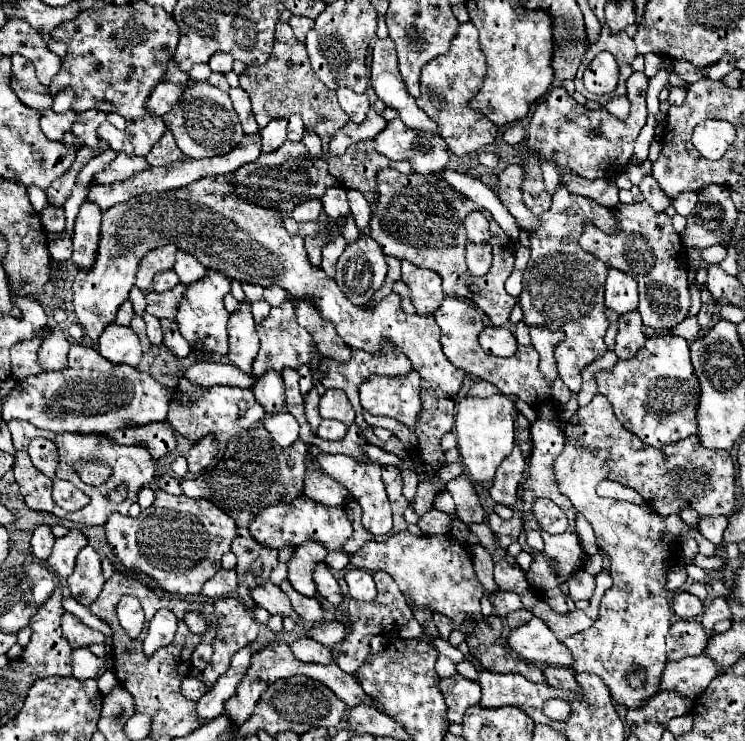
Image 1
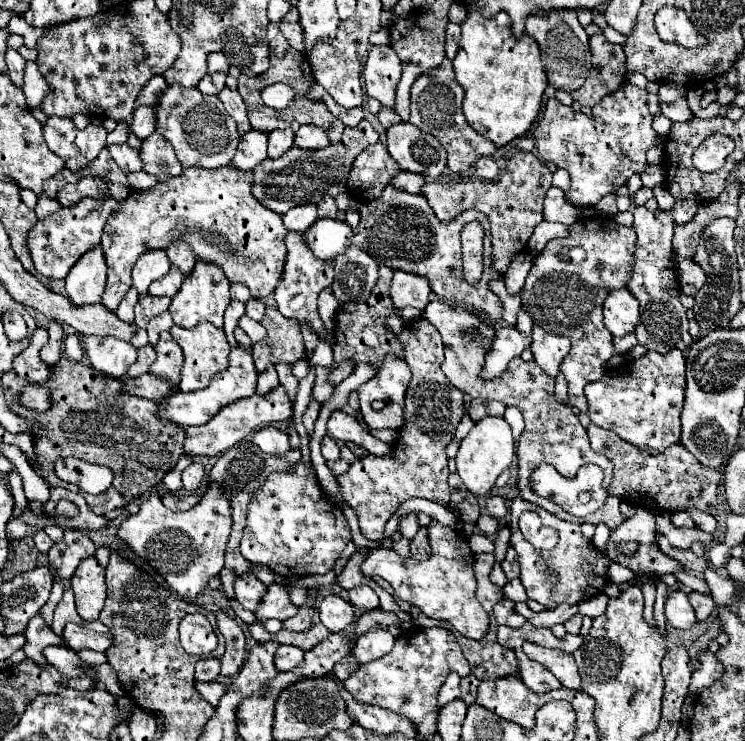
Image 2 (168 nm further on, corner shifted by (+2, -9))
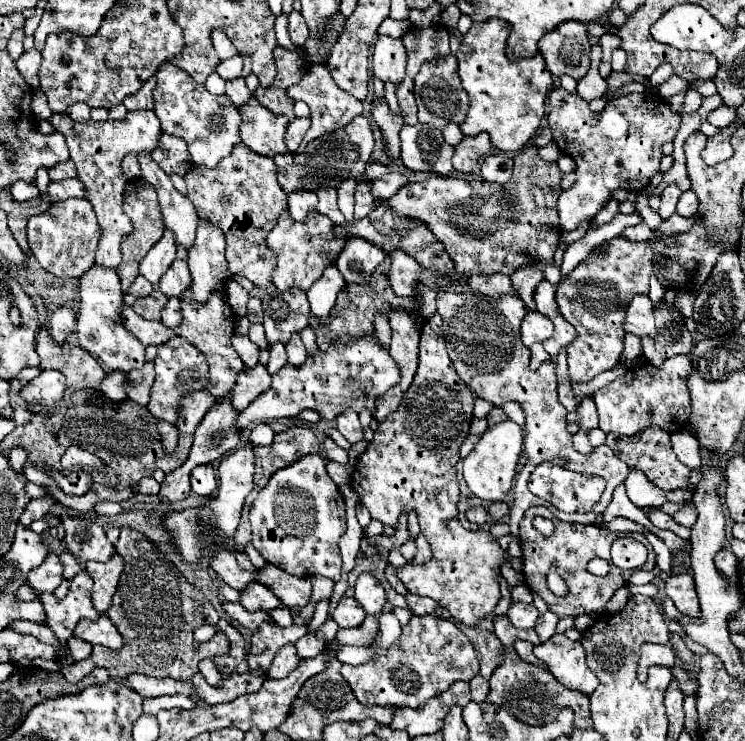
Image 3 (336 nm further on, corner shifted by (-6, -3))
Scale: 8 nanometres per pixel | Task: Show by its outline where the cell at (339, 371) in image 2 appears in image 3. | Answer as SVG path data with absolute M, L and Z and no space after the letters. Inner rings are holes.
M377 337L361 339L341 339L335 341L327 353L315 351L309 355L301 367L285 365L279 373L273 375L273 385L269 391L261 393L245 411L237 415L237 429L243 431L253 423L265 423L267 419L295 417L303 409L315 409L327 421L335 419L345 407L355 409L357 413L367 407L375 409L375 397L383 395L389 387L399 383L399 369L393 363L387 349L377 343Z

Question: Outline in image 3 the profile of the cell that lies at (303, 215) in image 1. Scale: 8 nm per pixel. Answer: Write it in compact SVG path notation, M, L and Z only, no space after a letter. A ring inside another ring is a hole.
M295 191L289 195L289 215L295 221L305 221L305 217L315 211L317 195L311 191Z

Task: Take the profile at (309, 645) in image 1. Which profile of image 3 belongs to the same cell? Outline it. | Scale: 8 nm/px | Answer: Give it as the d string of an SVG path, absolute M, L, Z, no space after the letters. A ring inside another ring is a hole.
M293 643L283 645L283 647L277 651L277 657L273 659L267 677L271 677L271 679L281 679L281 677L289 675L289 673L299 665L299 661L301 661L301 657L297 655L297 649L293 649Z

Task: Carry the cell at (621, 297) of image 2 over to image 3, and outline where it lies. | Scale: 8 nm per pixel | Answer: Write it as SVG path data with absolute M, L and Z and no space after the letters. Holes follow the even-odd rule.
M641 293L633 295L625 311L623 329L637 337L643 337L643 335L655 337L657 335L655 321L653 321L653 303L647 295L641 295Z

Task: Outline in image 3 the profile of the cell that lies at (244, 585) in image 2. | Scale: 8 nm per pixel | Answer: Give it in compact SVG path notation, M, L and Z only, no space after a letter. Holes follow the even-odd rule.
M231 547L219 549L211 557L211 567L229 587L237 591L245 591L247 585L253 583L259 573L259 569L249 561L247 553L237 553Z

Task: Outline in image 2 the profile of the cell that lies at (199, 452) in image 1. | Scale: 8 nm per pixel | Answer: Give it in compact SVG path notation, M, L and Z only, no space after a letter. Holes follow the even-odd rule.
M191 463L183 471L183 489L187 491L197 491L205 479L205 469L201 463Z

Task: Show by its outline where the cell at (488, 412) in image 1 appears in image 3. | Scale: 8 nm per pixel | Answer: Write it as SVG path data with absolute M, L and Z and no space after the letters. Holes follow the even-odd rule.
M509 419L497 423L481 435L475 449L463 459L463 479L467 481L469 489L483 501L489 503L503 501L515 477L515 467L521 451L523 451L523 429Z

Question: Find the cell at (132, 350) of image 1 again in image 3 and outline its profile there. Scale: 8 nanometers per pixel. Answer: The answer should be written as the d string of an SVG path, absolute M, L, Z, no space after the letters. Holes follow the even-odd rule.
M93 265L79 279L79 295L81 295L81 305L79 305L79 319L77 319L77 335L79 335L81 347L93 357L97 357L101 363L105 363L105 367L111 371L129 373L133 369L139 369L145 363L145 347L135 335L127 333L121 327L120 312L124 305L123 291L121 291L115 269ZM91 299L101 299L101 301L91 303Z

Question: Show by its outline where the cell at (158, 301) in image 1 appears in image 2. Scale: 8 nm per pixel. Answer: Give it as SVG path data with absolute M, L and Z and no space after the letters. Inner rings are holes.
M151 295L139 297L139 301L135 303L135 325L143 329L151 317L165 313L169 309L169 303L171 303L169 297L151 297Z

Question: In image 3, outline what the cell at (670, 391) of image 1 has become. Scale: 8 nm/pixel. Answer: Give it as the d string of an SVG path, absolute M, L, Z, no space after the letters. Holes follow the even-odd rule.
M677 355L665 359L665 365L657 369L655 365L643 367L635 365L625 375L617 377L613 383L595 391L593 399L599 411L599 429L605 433L619 433L619 435L637 435L645 431L649 425L657 425L667 433L679 431L685 427L679 413L689 417L691 413L691 399L687 391L687 377L691 373L691 359L687 355Z

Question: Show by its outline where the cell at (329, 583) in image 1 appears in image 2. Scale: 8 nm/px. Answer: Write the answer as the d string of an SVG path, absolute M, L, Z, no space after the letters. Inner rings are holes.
M329 595L319 603L319 619L331 633L339 633L355 621L355 609L339 595Z

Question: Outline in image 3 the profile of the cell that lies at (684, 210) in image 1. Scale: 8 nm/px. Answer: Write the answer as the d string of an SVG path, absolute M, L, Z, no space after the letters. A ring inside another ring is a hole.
M691 189L685 191L685 193L679 197L677 213L679 213L681 217L693 217L693 215L697 213L697 209L699 209L699 199L697 199L697 195L695 195Z

